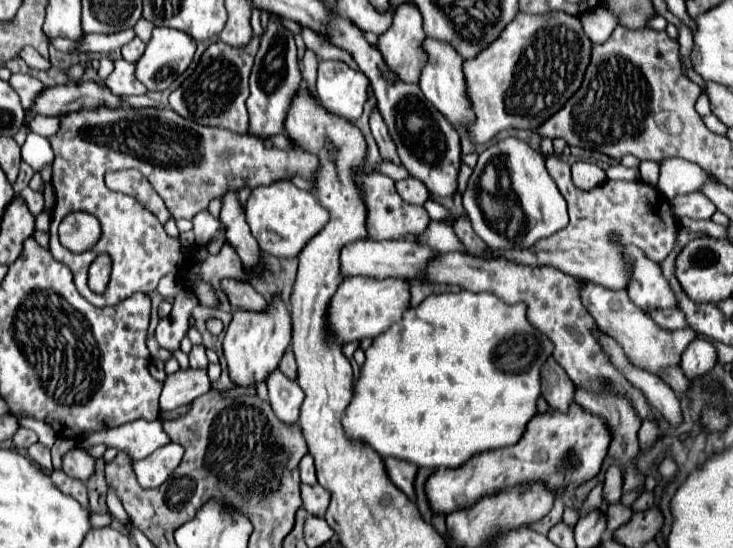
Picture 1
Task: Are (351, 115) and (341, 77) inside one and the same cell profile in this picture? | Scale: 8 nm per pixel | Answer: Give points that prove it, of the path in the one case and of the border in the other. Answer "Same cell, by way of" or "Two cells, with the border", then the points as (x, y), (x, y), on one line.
Same cell, by way of (344, 96)

